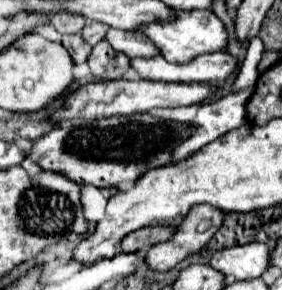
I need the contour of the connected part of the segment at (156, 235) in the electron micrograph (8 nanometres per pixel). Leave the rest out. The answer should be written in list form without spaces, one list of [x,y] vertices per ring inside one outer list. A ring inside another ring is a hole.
[[[161,226],[135,230],[129,236],[125,236],[125,240],[121,242],[121,250],[123,252],[145,252],[153,244],[167,240],[173,234],[173,230],[175,228],[161,228]]]

